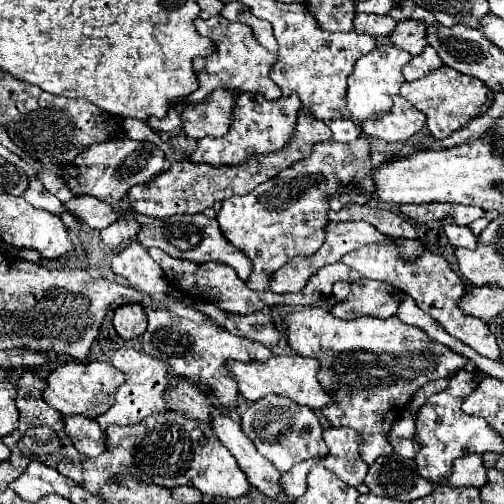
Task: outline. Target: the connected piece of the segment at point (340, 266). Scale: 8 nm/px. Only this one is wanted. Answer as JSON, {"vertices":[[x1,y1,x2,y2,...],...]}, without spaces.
{"vertices":[[342,261,320,267,306,283,306,287,298,293,298,305,314,305,326,299,332,293,332,287,336,281,348,281,352,277,350,267,346,267]]}

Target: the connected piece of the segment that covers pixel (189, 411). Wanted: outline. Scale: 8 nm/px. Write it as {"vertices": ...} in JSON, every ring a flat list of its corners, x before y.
{"vertices":[[178,381,176,387,170,387,170,391,166,391,166,401,170,403,170,409,174,409,176,413,182,413,202,423,212,421,208,395,186,381]]}

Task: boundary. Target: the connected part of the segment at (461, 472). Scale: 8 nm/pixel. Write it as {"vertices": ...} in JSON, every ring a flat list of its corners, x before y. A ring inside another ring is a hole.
{"vertices":[[466,455,466,459,458,459,454,463,454,475,446,479,444,485,454,485,454,487,482,487,486,483,486,467,482,467,480,455]]}

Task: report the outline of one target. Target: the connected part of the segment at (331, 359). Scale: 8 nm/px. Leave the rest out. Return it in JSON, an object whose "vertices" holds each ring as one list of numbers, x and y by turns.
{"vertices":[[304,309,298,313,290,313,286,317,288,325,288,345,302,357,314,357,320,361,320,383,330,391,334,397,334,405,324,407,322,413,330,421,332,427,350,427,360,433,360,457,372,465,378,457,390,455,392,445,388,443,388,433,396,421,396,417,406,409,410,397,428,381,444,379,452,375,454,371,466,367,468,359,462,359,462,355,450,351,442,343,430,339,424,335,424,331,418,331,418,327,406,327,398,317,388,319,376,319,376,317,362,317,356,321,340,321,334,319,334,315,328,309]]}

